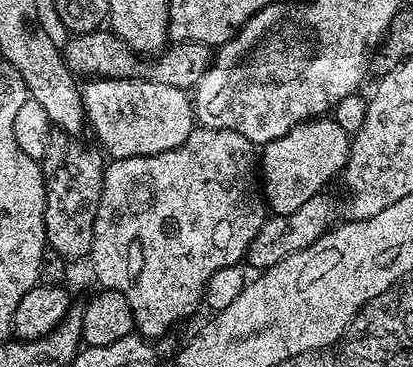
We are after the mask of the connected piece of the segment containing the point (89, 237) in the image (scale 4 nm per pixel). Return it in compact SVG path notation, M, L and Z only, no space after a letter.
M63 133L57 136L57 139L55 136L49 142L42 160L46 189L44 232L48 238L47 246L69 261L87 260L92 254L94 217L102 193L106 163L99 150L96 152L83 147L79 143L79 138L69 137Z

